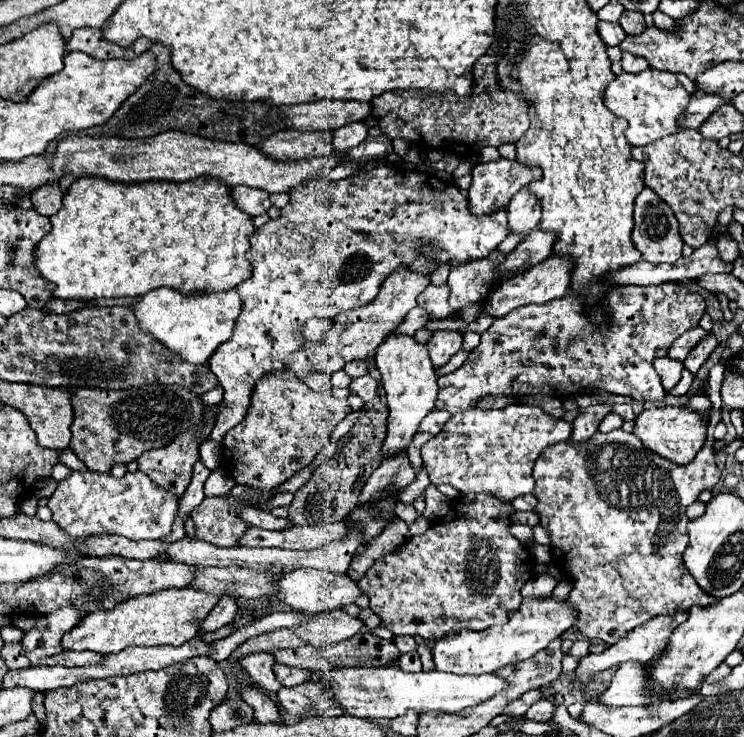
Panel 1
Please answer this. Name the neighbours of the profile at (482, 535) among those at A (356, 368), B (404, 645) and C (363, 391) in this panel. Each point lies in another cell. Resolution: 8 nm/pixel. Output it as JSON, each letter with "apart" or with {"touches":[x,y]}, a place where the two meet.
{"A":"apart","B":{"touches":[403,634]},"C":"apart"}

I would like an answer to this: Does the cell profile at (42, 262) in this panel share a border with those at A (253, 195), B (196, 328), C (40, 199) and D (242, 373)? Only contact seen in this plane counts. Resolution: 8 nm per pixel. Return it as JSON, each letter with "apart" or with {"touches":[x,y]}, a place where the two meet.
{"A":{"touches":[237,206]},"B":{"touches":[183,293]},"C":{"touches":[61,205]},"D":{"touches":[247,260]}}

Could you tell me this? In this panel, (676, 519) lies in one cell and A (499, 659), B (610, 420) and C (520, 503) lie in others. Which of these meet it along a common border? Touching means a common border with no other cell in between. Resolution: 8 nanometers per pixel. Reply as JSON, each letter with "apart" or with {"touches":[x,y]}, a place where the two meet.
{"A":{"touches":[574,609]},"B":{"touches":[609,431]},"C":{"touches":[536,499]}}

